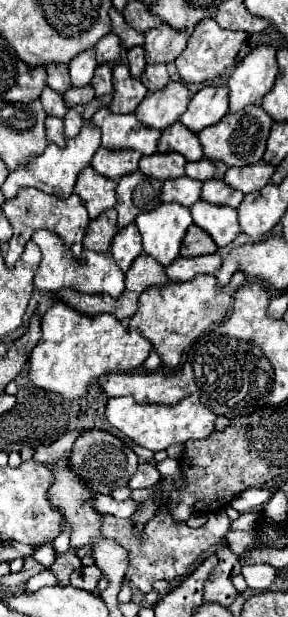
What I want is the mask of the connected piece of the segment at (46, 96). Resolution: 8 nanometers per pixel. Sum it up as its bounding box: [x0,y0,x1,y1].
[39,86,67,118]

